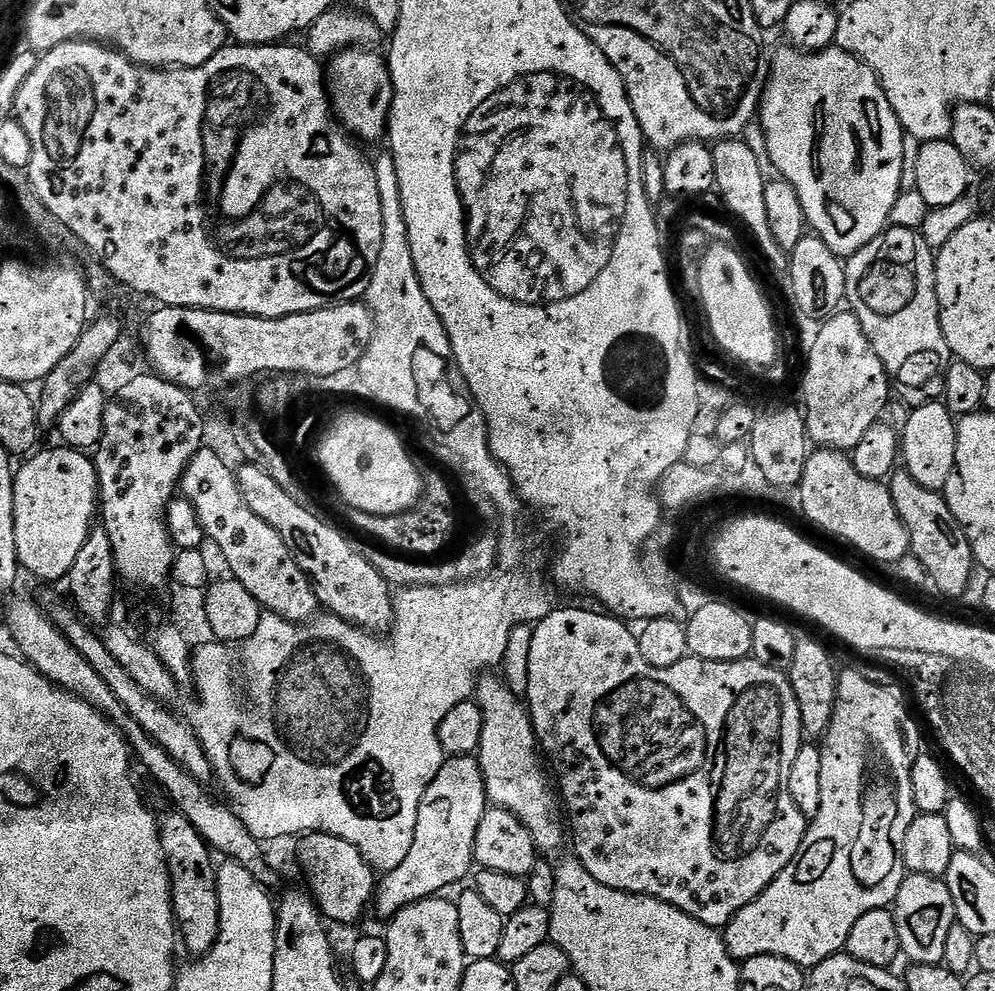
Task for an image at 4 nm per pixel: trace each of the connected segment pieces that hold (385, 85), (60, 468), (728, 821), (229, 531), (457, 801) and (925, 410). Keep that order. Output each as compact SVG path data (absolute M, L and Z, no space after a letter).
M352 47L337 53L328 68L333 111L343 127L361 141L381 139L387 133L389 111L392 109L392 76L387 61L378 54L369 49Z
M59 446L37 451L23 461L24 464L14 472L14 546L16 559L25 573L37 576L40 580L60 580L67 577L74 566L74 558L82 550L92 525L98 516L98 493L100 487L96 481L96 466L88 460L83 451Z
M557 607L555 612L533 627L526 707L539 747L554 773L559 799L566 809L570 844L576 847L575 859L580 860L582 866L586 866L586 870L602 882L602 886L643 896L657 896L662 902L690 914L690 918L698 918L698 922L706 926L723 930L732 916L742 910L742 906L754 902L754 898L758 898L758 894L762 894L762 890L766 890L766 886L770 886L770 882L786 870L789 862L799 854L804 835L808 832L810 822L802 810L794 806L794 798L790 798L790 766L804 736L798 698L794 698L792 684L785 673L762 666L762 662L751 658L734 662L686 658L669 668L655 668L646 662L646 658L642 658L642 650L638 650L636 641L637 633L631 632L625 621L600 610L587 612L584 608L564 607Z
M204 446L194 454L180 479L179 491L183 499L194 506L205 537L213 540L217 550L224 555L232 571L229 572L231 579L246 586L265 613L295 624L307 624L316 619L322 605L312 581L302 566L298 566L286 542L282 542L282 534L278 534L274 526L262 522L262 518L246 506L237 473L228 469L227 462L214 449Z
M454 756L445 759L427 787L418 808L418 826L413 845L401 866L385 873L378 881L374 910L389 920L398 910L416 901L443 893L444 888L466 877L474 866L473 854L478 826L488 809L485 780L477 757Z
M943 402L923 404L912 408L909 413L904 432L902 428L899 433L903 471L908 472L910 478L918 482L918 486L931 492L943 493L946 482L950 482L956 472L957 417L953 416L952 411Z

